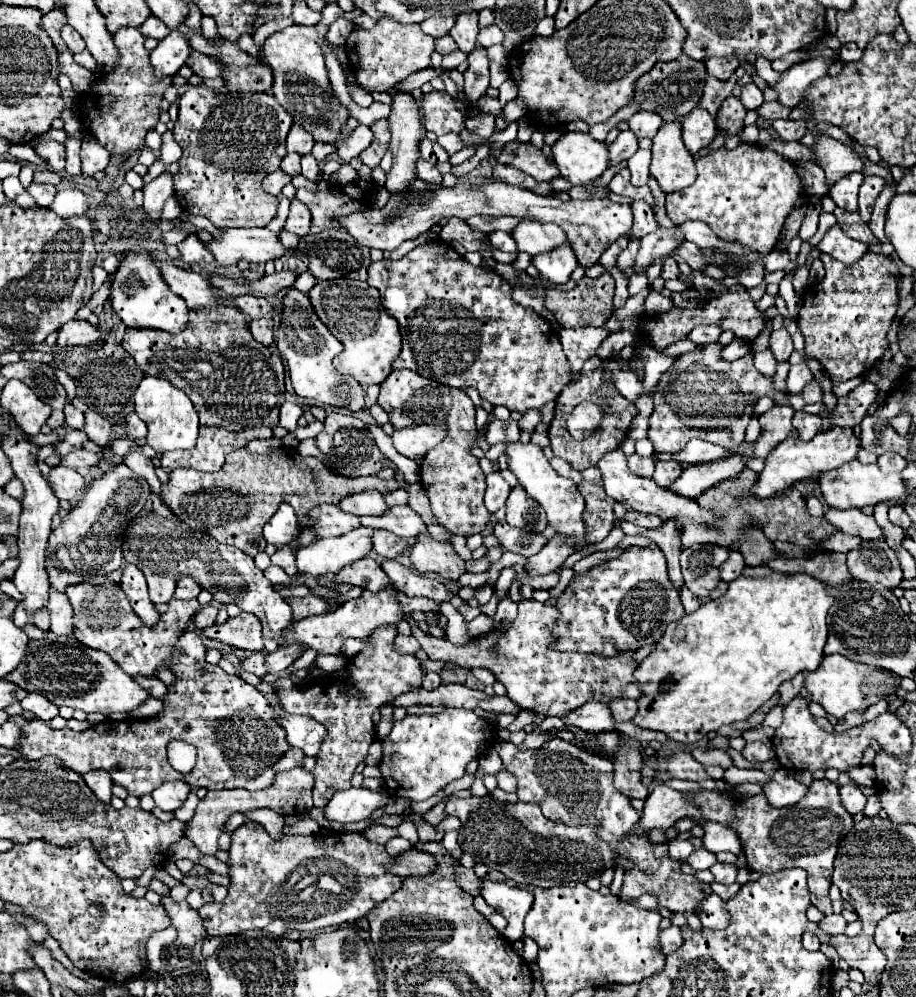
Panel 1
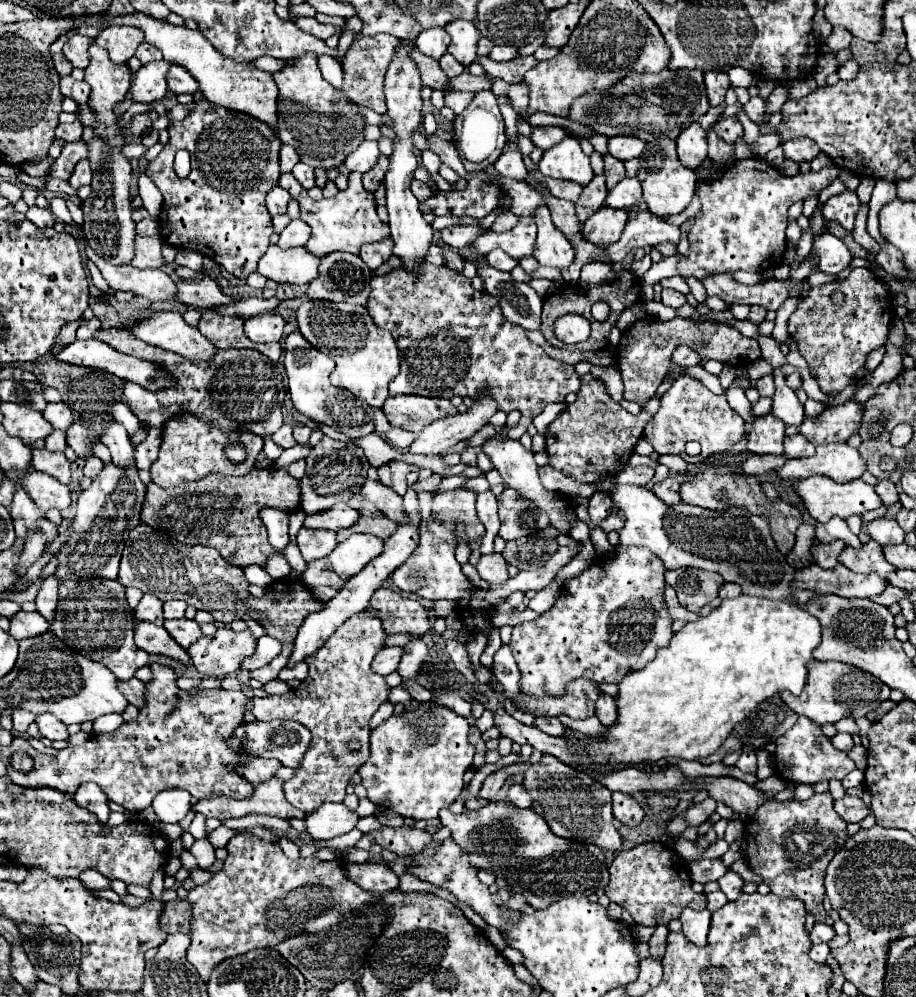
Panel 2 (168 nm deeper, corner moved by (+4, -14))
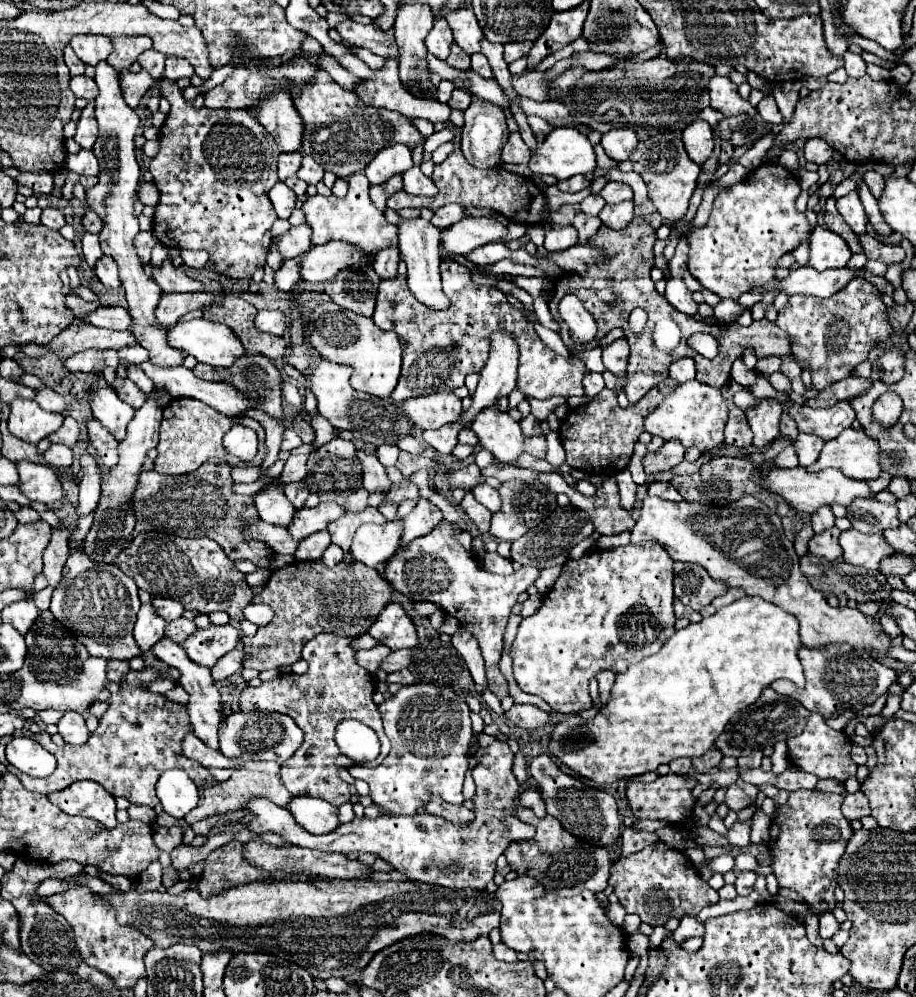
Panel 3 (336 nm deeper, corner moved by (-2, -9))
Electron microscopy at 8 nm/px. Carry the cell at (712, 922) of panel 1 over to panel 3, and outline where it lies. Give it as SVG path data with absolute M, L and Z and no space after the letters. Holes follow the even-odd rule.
M682 917L680 927L672 933L674 941L680 945L688 937L702 937L704 935L704 923L700 923L696 917Z

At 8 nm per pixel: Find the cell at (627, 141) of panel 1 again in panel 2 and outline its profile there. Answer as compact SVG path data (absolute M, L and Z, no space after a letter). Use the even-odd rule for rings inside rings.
M604 174L594 176L592 182L582 190L580 198L574 202L578 220L584 222L584 220L588 220L594 212L598 212L598 210L604 206L606 194L608 194L608 190L604 190Z

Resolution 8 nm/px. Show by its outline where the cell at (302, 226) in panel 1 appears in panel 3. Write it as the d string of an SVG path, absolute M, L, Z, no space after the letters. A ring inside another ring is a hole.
M302 223L298 227L292 227L290 231L286 231L284 235L278 237L278 249L282 253L284 259L292 259L304 251L308 251L312 247L310 243L310 225Z

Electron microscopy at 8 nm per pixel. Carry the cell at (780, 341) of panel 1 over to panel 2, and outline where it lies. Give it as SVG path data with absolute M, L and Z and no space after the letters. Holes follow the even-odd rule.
M780 368L774 372L774 382L776 382L776 394L772 398L772 414L780 418L786 426L798 426L804 420L804 408L798 402L794 390L790 390L784 382L784 374Z

